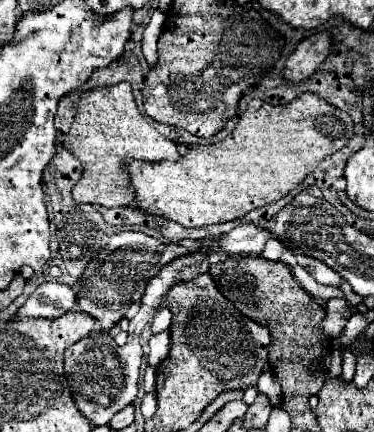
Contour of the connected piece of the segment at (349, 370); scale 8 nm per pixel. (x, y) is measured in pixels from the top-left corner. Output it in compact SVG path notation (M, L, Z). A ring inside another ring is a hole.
M347 351L347 355L343 355L345 361L343 361L343 373L341 373L341 379L343 381L353 381L353 375L355 375L355 355L351 351Z

